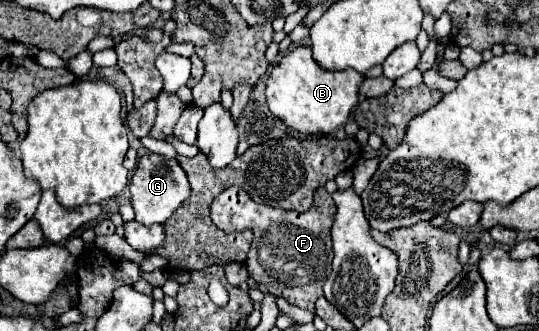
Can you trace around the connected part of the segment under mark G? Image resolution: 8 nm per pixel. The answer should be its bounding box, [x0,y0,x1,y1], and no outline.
[130,154,190,226]

